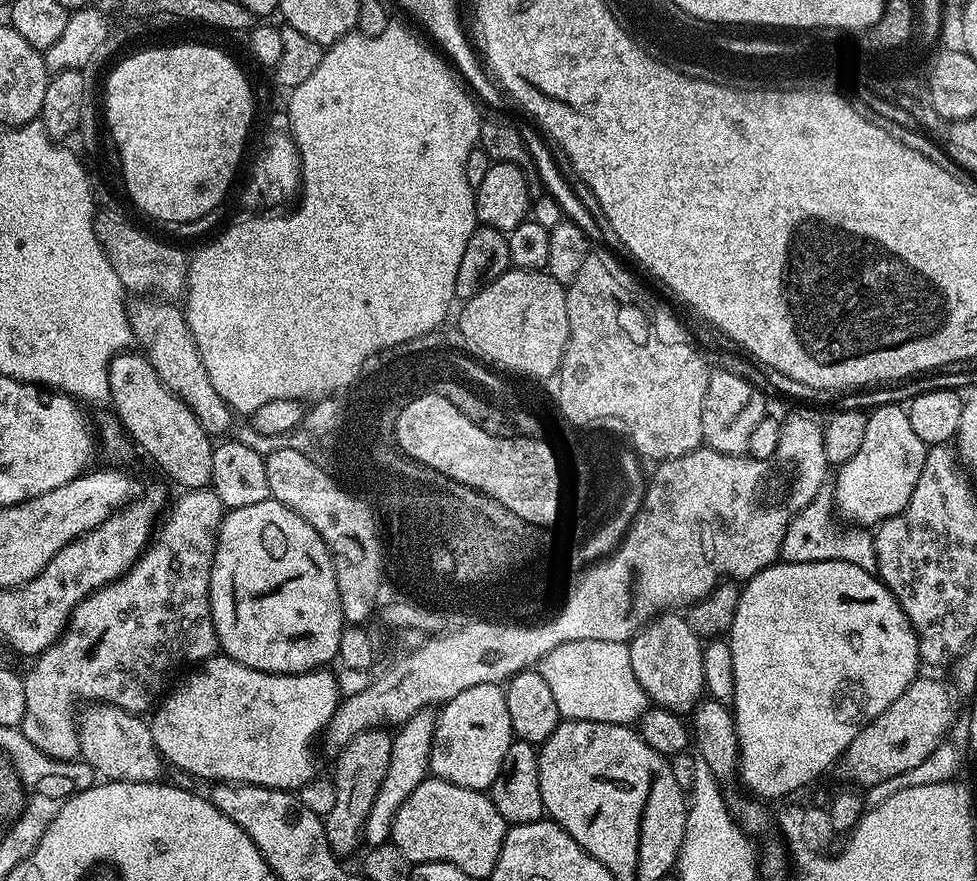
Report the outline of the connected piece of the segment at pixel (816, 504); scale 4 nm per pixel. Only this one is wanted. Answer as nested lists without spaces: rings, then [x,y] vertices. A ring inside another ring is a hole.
[[[831,487],[820,488],[818,494],[790,522],[783,534],[780,547],[785,563],[836,560],[850,562],[875,575],[877,554],[875,541],[867,529],[859,527],[836,528],[835,495]]]

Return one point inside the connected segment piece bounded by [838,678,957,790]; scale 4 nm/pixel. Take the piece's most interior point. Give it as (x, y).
(908, 731)

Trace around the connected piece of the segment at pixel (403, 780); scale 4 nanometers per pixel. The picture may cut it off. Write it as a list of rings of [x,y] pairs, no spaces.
[[[423,708],[395,729],[390,746],[390,766],[386,766],[386,778],[382,778],[382,786],[374,798],[374,806],[370,806],[370,814],[366,814],[362,840],[368,848],[376,848],[379,844],[391,841],[392,823],[398,810],[402,810],[402,802],[406,802],[406,798],[410,798],[410,794],[418,790],[422,781],[429,779],[436,718],[437,713],[432,708]]]

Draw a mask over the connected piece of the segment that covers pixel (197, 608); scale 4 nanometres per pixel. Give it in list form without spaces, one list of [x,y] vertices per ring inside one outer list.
[[[211,487],[185,491],[171,508],[172,505],[155,529],[155,543],[145,548],[132,569],[112,584],[89,594],[72,611],[61,636],[31,661],[29,672],[23,673],[26,714],[19,729],[38,750],[42,750],[42,754],[69,762],[80,756],[78,716],[75,711],[72,713],[79,696],[85,696],[88,702],[117,704],[127,712],[144,714],[165,695],[168,679],[179,668],[199,665],[217,655],[220,643],[214,630],[208,591],[216,539],[226,509]]]

